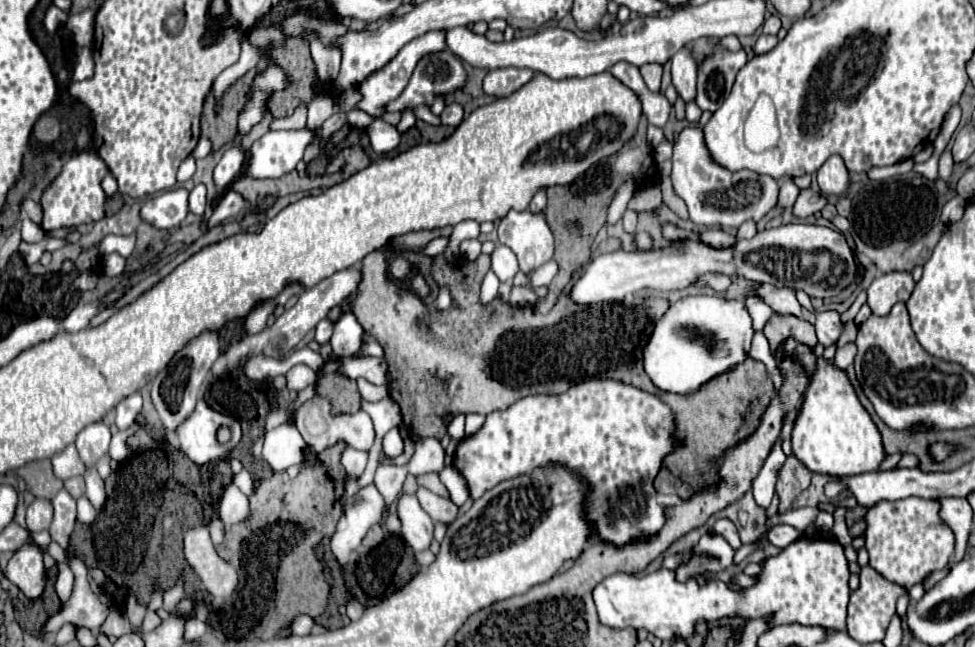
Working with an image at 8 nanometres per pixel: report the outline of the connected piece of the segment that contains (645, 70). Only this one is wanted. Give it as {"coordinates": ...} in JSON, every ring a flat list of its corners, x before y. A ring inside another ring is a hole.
{"coordinates":[[645,63,639,67,643,79,645,79,645,85,649,87,649,91,657,93,661,89,661,73,663,73,663,67,659,63]]}

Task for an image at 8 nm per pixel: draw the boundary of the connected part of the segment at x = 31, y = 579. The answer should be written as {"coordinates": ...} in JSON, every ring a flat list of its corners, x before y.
{"coordinates":[[23,543,7,563,5,577,15,583,29,599,39,599,45,589,45,567,41,549,33,543]]}

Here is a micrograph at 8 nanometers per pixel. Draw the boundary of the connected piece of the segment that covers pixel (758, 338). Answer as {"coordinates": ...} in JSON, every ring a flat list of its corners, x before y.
{"coordinates":[[762,330,756,332,752,339,750,357,756,361,761,361,766,366,766,369,772,377,774,387,778,391,781,388,783,379]]}

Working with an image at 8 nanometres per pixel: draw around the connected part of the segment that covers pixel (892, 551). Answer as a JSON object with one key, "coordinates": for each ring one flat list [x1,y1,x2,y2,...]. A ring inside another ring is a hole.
{"coordinates":[[921,497,881,501,867,509,863,521,867,525,865,539,869,565,887,581,897,583,905,589,911,589,915,583,921,583,929,573,943,569,953,555,955,535,949,525,945,525,939,517,939,509,939,501]]}

